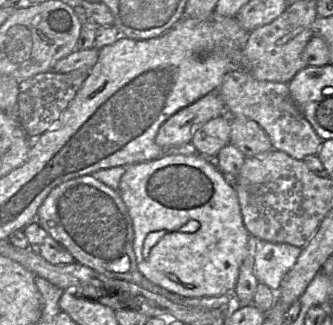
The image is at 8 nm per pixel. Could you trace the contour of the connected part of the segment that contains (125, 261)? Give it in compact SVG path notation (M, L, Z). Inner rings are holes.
M92 175L73 178L53 188L39 207L36 221L69 251L76 263L108 278L132 282L180 305L199 309L234 306L233 293L215 297L187 298L171 293L146 279L137 267L133 250L133 223L125 203L118 191L106 186Z

